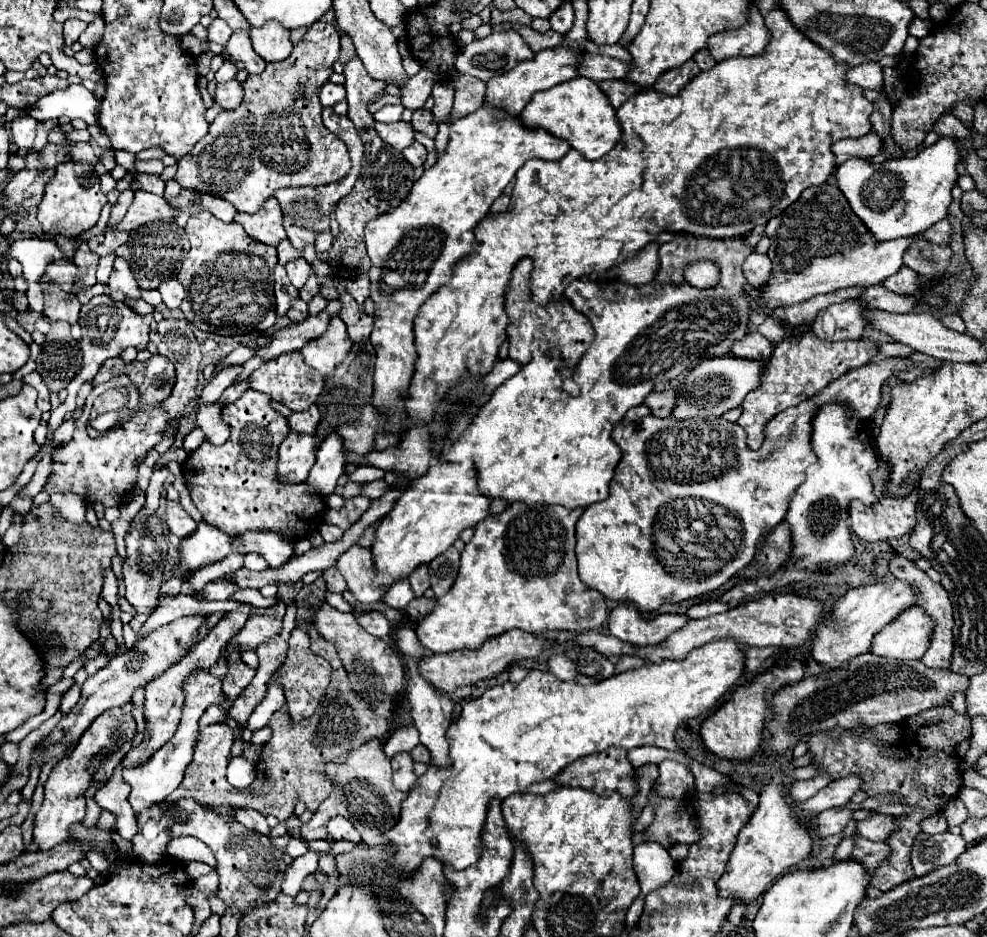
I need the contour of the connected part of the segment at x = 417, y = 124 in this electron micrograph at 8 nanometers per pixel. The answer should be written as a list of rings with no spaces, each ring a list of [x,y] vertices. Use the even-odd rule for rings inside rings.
[[[418,109],[414,111],[412,115],[412,127],[420,133],[426,133],[428,137],[436,137],[436,129],[438,129],[438,123],[434,121],[432,117],[432,111],[426,111],[426,109]]]

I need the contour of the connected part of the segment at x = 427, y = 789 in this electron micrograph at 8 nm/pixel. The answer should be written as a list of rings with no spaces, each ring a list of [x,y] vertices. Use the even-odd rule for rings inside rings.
[[[724,639],[716,643],[706,643],[690,651],[684,659],[662,661],[642,665],[618,675],[612,675],[604,681],[592,685],[578,685],[570,681],[560,681],[548,671],[530,671],[520,683],[504,683],[492,689],[486,689],[482,697],[462,703],[462,713],[456,723],[448,727],[450,743],[450,769],[438,769],[434,765],[418,779],[416,787],[408,793],[402,803],[402,817],[386,835],[390,843],[386,845],[388,857],[394,857],[394,863],[402,873],[412,873],[422,859],[434,857],[442,863],[452,865],[454,869],[470,867],[478,861],[482,839],[480,829],[486,821],[490,799],[506,799],[510,793],[522,793],[530,785],[554,777],[562,767],[574,763],[580,757],[586,757],[594,751],[604,751],[606,747],[634,749],[642,745],[654,745],[668,751],[680,751],[674,741],[676,727],[692,717],[698,717],[714,709],[742,677],[744,671],[744,653],[740,643],[734,639]],[[436,837],[438,847],[430,841]]]

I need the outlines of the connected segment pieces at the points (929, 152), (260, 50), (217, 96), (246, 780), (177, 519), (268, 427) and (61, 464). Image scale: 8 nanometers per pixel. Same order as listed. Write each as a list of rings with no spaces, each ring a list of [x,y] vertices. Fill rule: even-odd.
[[[948,137],[922,149],[916,157],[888,159],[880,165],[868,163],[868,159],[850,159],[836,169],[836,177],[852,211],[874,235],[874,241],[882,243],[920,235],[948,215],[948,205],[952,201],[950,191],[958,179],[958,161],[960,153],[956,141]],[[912,165],[918,165],[918,169]]]
[[[274,19],[266,21],[258,29],[250,29],[250,37],[252,37],[254,51],[268,63],[290,57],[290,53],[294,49],[294,45],[290,41],[290,31]]]
[[[228,81],[228,83],[218,83],[216,93],[214,93],[214,103],[222,111],[236,109],[242,103],[242,85],[240,81]]]
[[[232,757],[228,765],[228,783],[236,789],[246,789],[256,777],[254,765],[248,763],[244,757]]]
[[[168,501],[166,513],[168,513],[166,523],[168,523],[170,531],[172,531],[174,535],[178,535],[180,539],[186,539],[186,537],[190,537],[190,535],[196,531],[198,523],[180,507],[178,501]]]
[[[248,389],[238,401],[222,409],[222,419],[230,427],[230,439],[220,447],[204,441],[182,465],[184,481],[204,521],[228,535],[242,535],[246,531],[278,531],[288,539],[296,539],[298,531],[302,531],[302,537],[308,537],[322,525],[326,509],[324,499],[308,493],[306,483],[282,487],[272,481],[274,467],[278,465],[278,447],[290,433],[286,417],[270,407],[268,395]]]
[[[132,389],[130,401],[132,401],[130,407],[134,407],[130,419],[122,421],[122,425],[116,425],[114,429],[106,431],[106,435],[100,435],[96,439],[88,437],[86,433],[86,425],[88,425],[86,413],[76,421],[76,431],[72,441],[54,451],[52,475],[48,477],[48,483],[44,487],[50,495],[58,491],[60,493],[72,491],[78,493],[88,505],[94,505],[96,501],[102,501],[104,507],[114,507],[122,503],[122,497],[128,491],[132,491],[132,487],[136,485],[136,473],[138,473],[136,459],[142,457],[146,451],[150,451],[154,445],[158,445],[158,441],[168,431],[166,429],[168,415],[162,409],[162,405],[142,409],[136,389]]]

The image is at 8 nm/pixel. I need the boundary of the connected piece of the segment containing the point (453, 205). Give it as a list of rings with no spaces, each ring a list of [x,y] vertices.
[[[482,105],[478,111],[450,125],[450,139],[438,161],[414,183],[398,209],[384,213],[366,225],[366,249],[370,257],[370,299],[374,301],[374,329],[370,343],[376,351],[374,403],[384,419],[402,423],[406,387],[414,373],[414,317],[418,307],[446,283],[454,263],[470,253],[474,227],[490,211],[496,197],[516,177],[528,159],[558,161],[570,145],[538,129],[526,129],[518,117]]]

